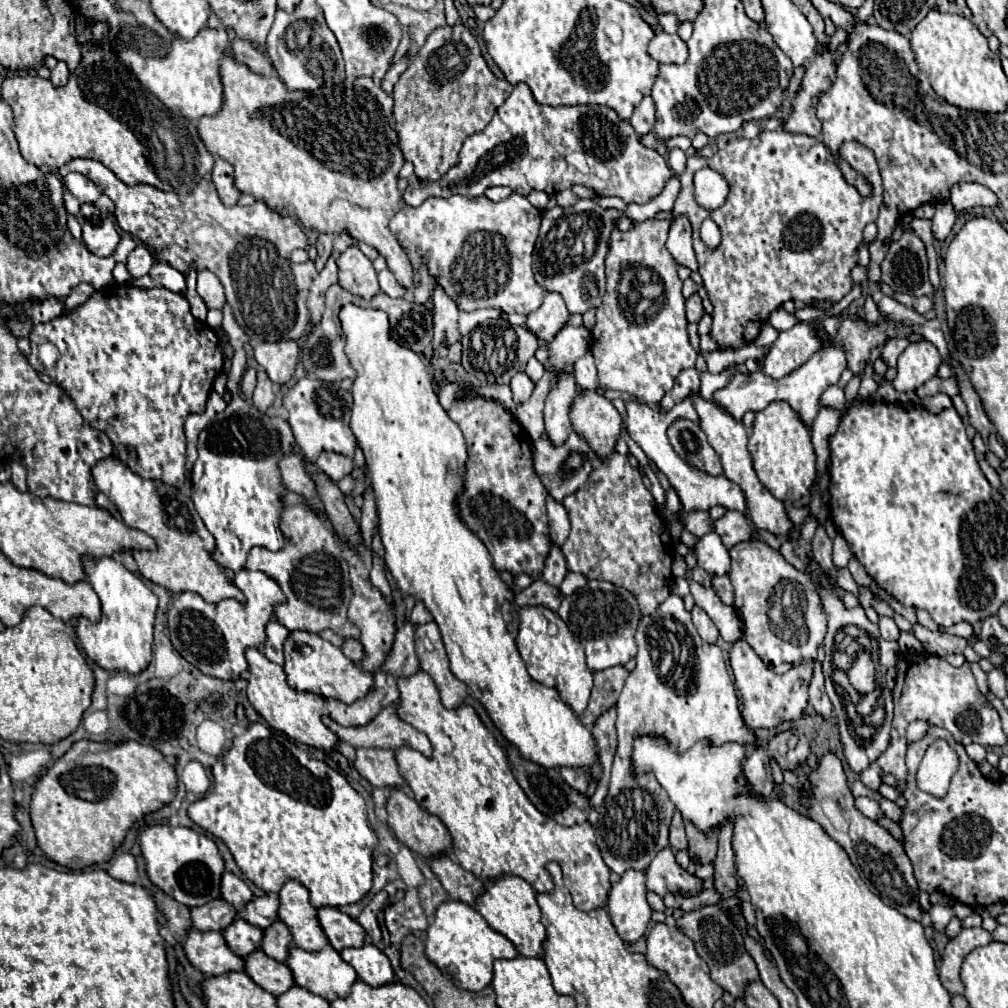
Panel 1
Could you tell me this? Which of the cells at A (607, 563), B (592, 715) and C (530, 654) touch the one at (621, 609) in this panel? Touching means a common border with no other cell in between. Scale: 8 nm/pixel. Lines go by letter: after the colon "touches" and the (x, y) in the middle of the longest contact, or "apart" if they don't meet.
A: touches (625, 589)
B: touches (608, 667)
C: touches (577, 639)

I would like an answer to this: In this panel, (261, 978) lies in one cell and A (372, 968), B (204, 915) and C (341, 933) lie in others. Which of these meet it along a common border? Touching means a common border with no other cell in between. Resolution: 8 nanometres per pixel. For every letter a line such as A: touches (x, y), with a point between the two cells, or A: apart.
A: apart
B: apart
C: apart

